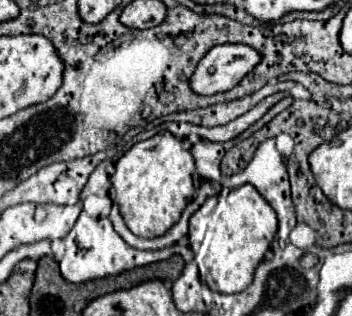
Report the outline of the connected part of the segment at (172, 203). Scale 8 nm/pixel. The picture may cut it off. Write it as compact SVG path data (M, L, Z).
M168 130L134 144L118 162L116 172L110 176L114 200L132 234L142 238L162 236L170 226L180 220L182 210L194 198L194 158L182 148L182 142Z

